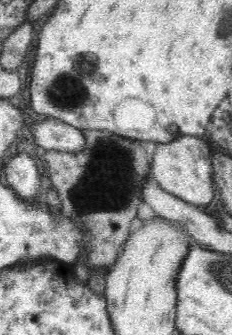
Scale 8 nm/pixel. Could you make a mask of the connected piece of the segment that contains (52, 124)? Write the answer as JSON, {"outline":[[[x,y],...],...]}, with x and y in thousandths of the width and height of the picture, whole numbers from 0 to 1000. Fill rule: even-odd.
{"outline":[[[207,352],[159,367],[125,364],[159,436],[190,448],[345,454],[366,439],[366,412],[349,388],[259,355]]]}

